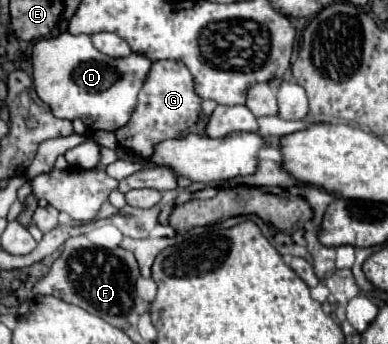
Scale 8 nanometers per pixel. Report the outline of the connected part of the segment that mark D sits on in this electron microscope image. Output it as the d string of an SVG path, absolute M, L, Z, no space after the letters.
M64 32L64 34L58 34L56 38L38 40L32 50L32 76L34 76L34 88L36 88L38 98L50 106L50 110L56 118L66 118L66 120L78 118L92 132L118 130L130 120L130 116L136 108L138 92L140 92L150 68L152 68L152 60L146 54L132 52L126 58L110 58L110 56L98 52L92 46L90 36L86 36L86 34L74 36L70 32Z

